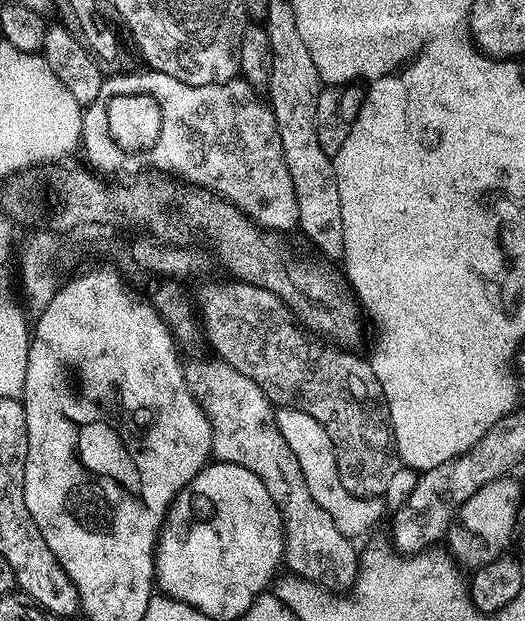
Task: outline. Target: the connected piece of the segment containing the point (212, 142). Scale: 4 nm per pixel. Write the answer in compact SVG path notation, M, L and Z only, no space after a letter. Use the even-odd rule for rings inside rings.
M129 69L123 73L109 74L98 89L98 97L94 97L94 101L83 108L80 147L82 155L84 151L89 165L93 167L91 170L96 173L105 171L110 175L108 177L112 177L115 171L128 171L133 166L132 162L126 159L122 137L116 137L116 127L102 113L102 99L99 97L130 93L142 85L152 94L154 111L158 116L158 126L155 128L150 149L150 161L147 164L149 168L157 167L162 171L160 173L167 173L172 177L177 175L196 187L205 187L205 192L233 205L252 223L267 232L288 233L291 227L295 228L298 224L298 201L294 197L294 181L290 181L290 169L286 169L286 161L282 157L282 143L278 141L278 129L272 116L272 108L262 98L261 92L243 77L233 77L224 83L191 87L161 71L143 70Z

